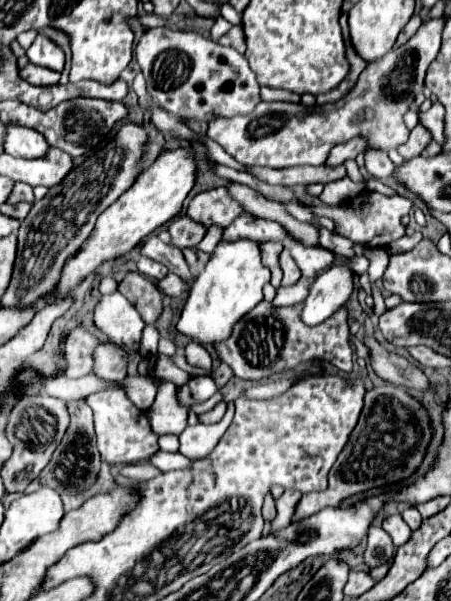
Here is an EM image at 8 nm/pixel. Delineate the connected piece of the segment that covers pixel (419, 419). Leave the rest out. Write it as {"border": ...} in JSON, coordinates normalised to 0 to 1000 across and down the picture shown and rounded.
{"border":[[[863,637],[827,644],[809,657],[809,677],[792,710],[778,717],[769,740],[729,787],[729,810],[716,820],[672,824],[650,867],[698,857],[716,844],[752,844],[752,837],[778,824],[907,797],[929,780],[956,727],[956,694],[920,661],[911,661],[894,644]]]}

